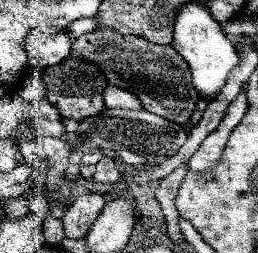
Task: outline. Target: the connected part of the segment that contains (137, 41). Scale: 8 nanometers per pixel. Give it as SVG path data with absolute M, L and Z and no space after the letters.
M105 27L77 38L73 42L71 55L95 61L111 85L131 91L141 99L143 109L157 113L163 119L185 125L197 107L199 95L193 87L189 65L177 51L173 51L171 45L159 45L135 35L121 35Z

